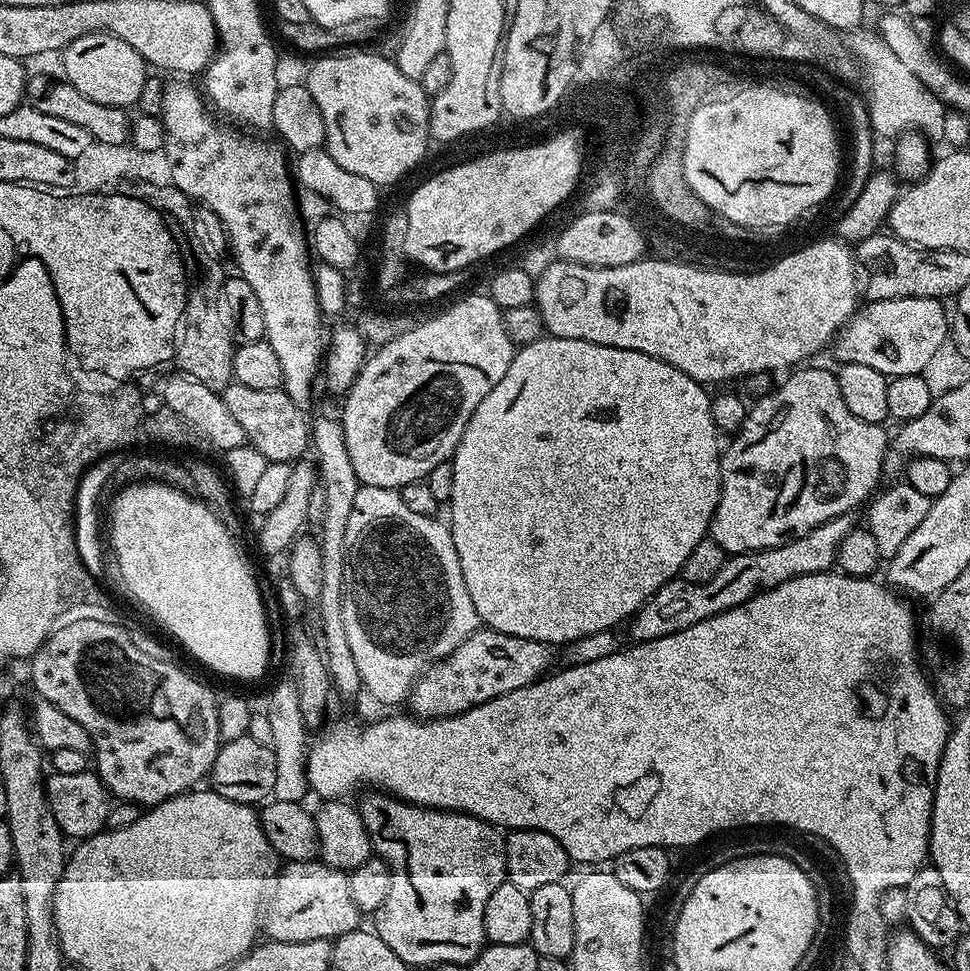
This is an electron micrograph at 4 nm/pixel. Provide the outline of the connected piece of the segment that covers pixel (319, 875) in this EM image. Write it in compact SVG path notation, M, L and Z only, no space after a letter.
M319 859L293 860L279 869L275 880L276 889L273 892L271 889L270 899L266 904L266 919L262 924L263 935L265 932L268 940L278 942L332 940L347 932L355 932L361 927L362 913L356 908L354 898L350 896L350 882L347 875L339 868L332 868Z

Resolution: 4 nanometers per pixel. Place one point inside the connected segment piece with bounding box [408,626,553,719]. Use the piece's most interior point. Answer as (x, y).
(489, 664)

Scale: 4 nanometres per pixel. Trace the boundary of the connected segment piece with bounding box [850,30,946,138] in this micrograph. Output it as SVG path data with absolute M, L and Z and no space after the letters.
M872 30L863 32L856 34L861 36L854 37L852 44L850 40L850 51L862 76L864 72L864 84L868 87L866 103L873 133L880 138L895 138L904 132L915 130L923 132L929 138L940 138L946 113L943 102L922 84L917 75L901 63L879 34Z

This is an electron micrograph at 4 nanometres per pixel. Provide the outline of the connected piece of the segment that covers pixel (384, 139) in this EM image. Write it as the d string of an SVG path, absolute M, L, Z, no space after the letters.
M352 50L349 56L324 54L312 64L306 83L324 123L324 144L330 158L359 177L368 178L377 186L396 184L428 152L428 105L430 96L424 92L419 80L406 78L398 70L395 60L387 60L376 50Z

